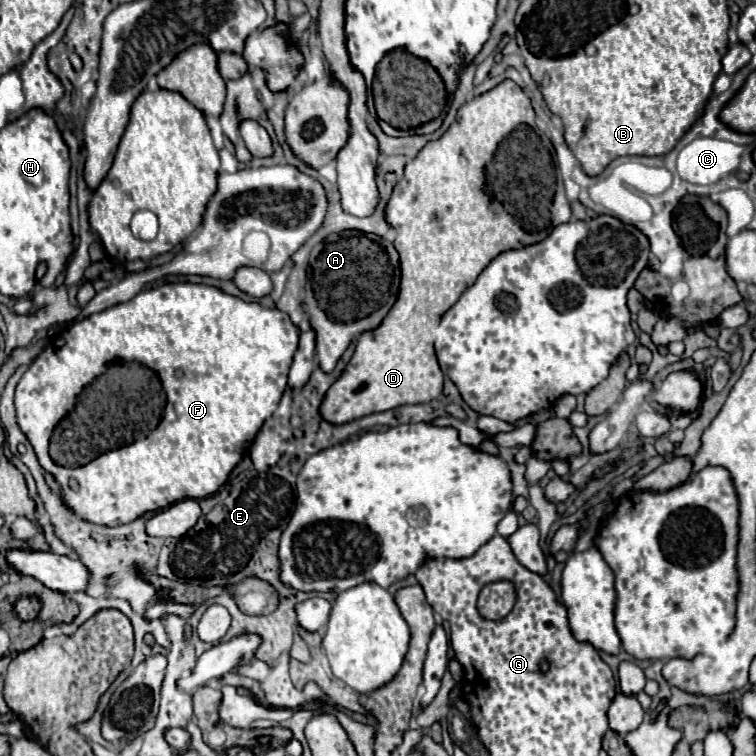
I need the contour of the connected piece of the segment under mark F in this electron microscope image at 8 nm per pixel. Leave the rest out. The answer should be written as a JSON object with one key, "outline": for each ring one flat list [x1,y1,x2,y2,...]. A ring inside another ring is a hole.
{"outline":[[178,282,154,286,142,290,124,304,72,322,62,334,48,340,16,388,14,404,18,426,28,436,42,468,60,482,66,504,80,518,94,524,120,526,136,520,144,512,168,508,178,500,212,496,228,481,232,468,248,455,264,420,278,408,296,348,298,328,290,322,288,314,276,308,264,308,256,302,248,304,204,284],[116,360,140,362,160,376,168,396,162,422,144,440,120,450,110,450,86,466,58,466,48,454,48,440,54,426,72,410,82,388,92,378,106,372,108,364]]}

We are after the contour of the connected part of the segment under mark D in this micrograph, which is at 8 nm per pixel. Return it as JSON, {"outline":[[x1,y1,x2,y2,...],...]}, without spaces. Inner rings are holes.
{"outline":[[504,80,504,82,502,82,502,84,498,84,498,86,496,86,496,88,492,88,492,90,490,90,490,92,486,92,486,94,482,94,482,96,476,96,476,98,474,98,474,100,470,100,470,102,466,102,466,104,464,104,464,106,462,106,462,108,460,108,460,110,458,110,458,116,456,116,456,120,454,120,454,124,452,124,452,126,450,126,450,128,448,128,448,132,446,132,446,134,444,134,444,136,442,136,442,138,438,138,438,140,434,140,434,142,428,142,428,144,426,144,426,146,424,146,424,148,422,148,422,150,420,150,420,152,418,152,418,156,416,156,416,158,414,158,414,160,412,160,412,162,408,162,408,164,406,164,406,168,404,168,404,178,402,178,402,180,400,180,400,182,398,182,398,184,396,184,396,186,394,186,394,190,392,190,392,196,390,196,390,202,388,202,388,204,386,204,386,222,390,222,390,226,392,226,392,228,394,228,394,230,396,230,396,240,394,240,394,248,396,248,396,250,398,250,398,254,400,254,400,262,402,262,402,282,400,282,400,290,398,290,398,302,394,302,394,306,392,306,392,308,390,308,390,314,386,314,386,318,384,318,384,320,382,320,382,326,378,326,378,330,372,330,372,336,360,336,360,338,358,338,358,344,356,344,356,350,354,350,354,354,352,354,352,358,350,358,350,362,348,362,348,364,346,364,346,368,344,368,344,370,342,370,342,374,340,374,340,378,338,378,338,380,336,380,336,382,334,382,334,384,332,384,332,386,330,386,330,390,328,390,328,392,326,392,326,398,324,398,324,400,322,400,322,406,320,406,320,414,322,414,322,418,326,418,326,422,330,422,330,424,346,424,346,422,352,422,352,420,356,420,356,418,362,418,362,416,368,416,368,414,374,414,374,412,386,412,386,410,392,410,392,408,398,408,398,406,404,406,404,404,420,404,420,402,430,402,430,400,434,400,434,398,438,398,438,396,440,396,440,394,442,394,442,382,444,382,444,374,442,374,442,370,440,370,440,366,438,366,438,362,436,362,436,356,434,356,434,340,432,340,432,326,434,326,434,324,436,324,436,320,440,320,440,314,442,314,442,310,446,310,446,308,450,308,450,306,454,306,454,304,456,304,456,300,458,300,458,298,460,298,460,296,462,296,462,292,464,292,464,290,466,290,466,288,470,288,470,286,472,286,472,284,474,284,474,282,476,282,476,278,478,278,478,276,480,276,480,272,482,272,482,270,484,270,484,268,486,268,486,266,488,266,488,264,490,264,490,260,494,260,494,258,496,258,496,256,498,256,498,254,502,254,502,252,508,252,508,250,518,250,518,248,522,248,522,246,530,246,530,244,538,244,538,242,534,242,534,238,538,238,538,232,534,232,534,234,530,234,530,232,526,232,526,230,522,230,522,228,520,228,520,224,518,224,518,222,514,222,514,218,512,218,512,214,510,214,510,212,506,212,506,210,504,210,504,208,502,208,502,204,500,204,500,202,494,202,494,200,490,200,490,198,488,198,488,196,486,196,486,194,484,194,484,166,486,166,486,164,488,164,488,162,490,162,490,160,492,160,492,156,494,156,494,152,496,152,496,148,498,148,498,142,500,142,500,140,502,140,502,138,504,138,504,136,508,136,508,134,510,134,510,130,512,130,512,128,514,128,514,126,516,126,516,124,530,124,530,122,534,122,534,118,536,118,536,116,534,116,534,110,532,110,532,104,530,104,530,98,528,98,528,96,526,96,526,94,524,94,524,92,522,92,522,88,520,88,520,86,518,86,518,84,514,84,514,82,512,82,512,80],[440,292,448,292,448,304,450,304,450,306,446,306,446,300,444,300,444,304,442,304,442,300,440,300,440,296,438,296,438,294,440,294]]}

